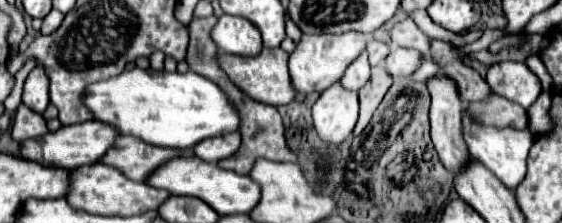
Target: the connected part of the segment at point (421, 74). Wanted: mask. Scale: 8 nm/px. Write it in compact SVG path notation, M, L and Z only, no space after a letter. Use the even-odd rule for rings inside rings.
M427 60L412 74L412 81L426 82L439 75L442 75L441 67L432 60Z

